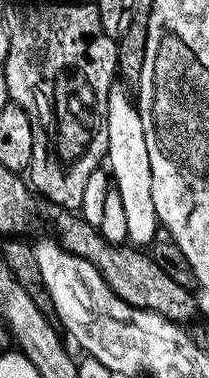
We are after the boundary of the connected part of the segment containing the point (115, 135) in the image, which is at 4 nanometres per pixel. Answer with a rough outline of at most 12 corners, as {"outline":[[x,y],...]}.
{"outline":[[128,87],[107,97],[105,166],[125,210],[126,241],[160,229],[145,132]]}

